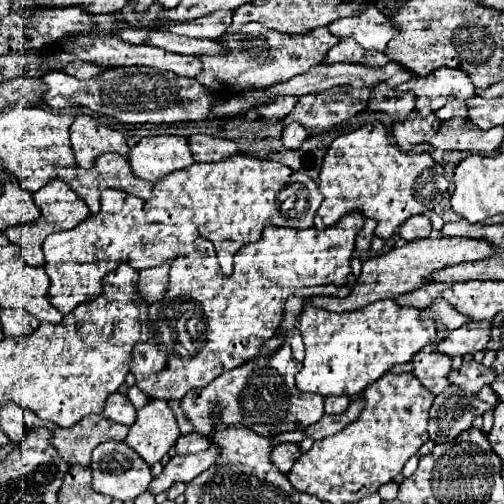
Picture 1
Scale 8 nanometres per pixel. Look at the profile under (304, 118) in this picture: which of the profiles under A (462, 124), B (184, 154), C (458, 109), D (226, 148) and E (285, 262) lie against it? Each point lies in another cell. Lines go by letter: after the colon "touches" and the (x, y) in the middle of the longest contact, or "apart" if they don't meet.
A: apart
B: apart
C: apart
D: apart
E: apart

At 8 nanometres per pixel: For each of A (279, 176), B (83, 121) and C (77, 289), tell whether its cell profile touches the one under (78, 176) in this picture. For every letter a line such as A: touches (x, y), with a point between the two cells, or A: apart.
A: touches (151, 194)
B: touches (97, 156)
C: touches (103, 191)

